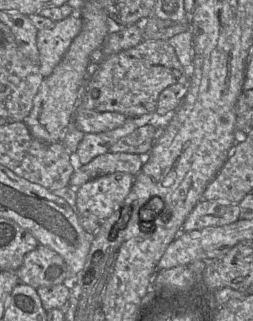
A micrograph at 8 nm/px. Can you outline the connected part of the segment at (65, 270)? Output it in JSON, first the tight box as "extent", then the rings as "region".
{"extent":[17,244,71,289],"region":[[[40,244],[25,255],[17,274],[21,283],[35,289],[71,282],[71,272],[64,259],[51,248]]]}

